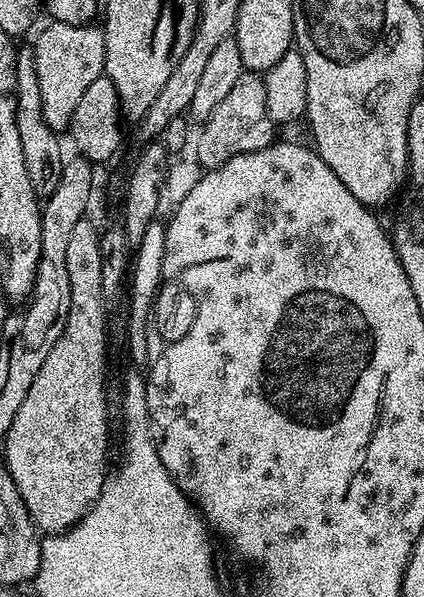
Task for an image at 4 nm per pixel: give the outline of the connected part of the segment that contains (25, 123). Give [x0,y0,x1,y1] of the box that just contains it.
[16,46,66,197]

